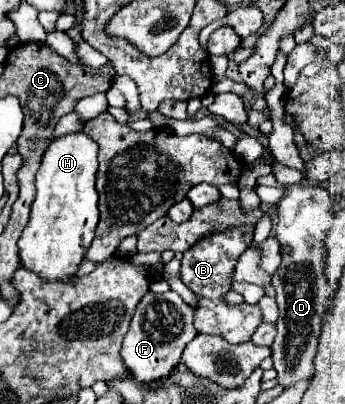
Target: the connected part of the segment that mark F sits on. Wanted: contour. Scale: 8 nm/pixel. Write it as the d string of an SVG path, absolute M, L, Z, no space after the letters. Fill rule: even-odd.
M175 291L145 293L131 315L129 331L121 345L121 359L137 379L145 383L157 381L175 369L185 345L195 335L197 331L193 329L193 307L187 305L181 295Z

